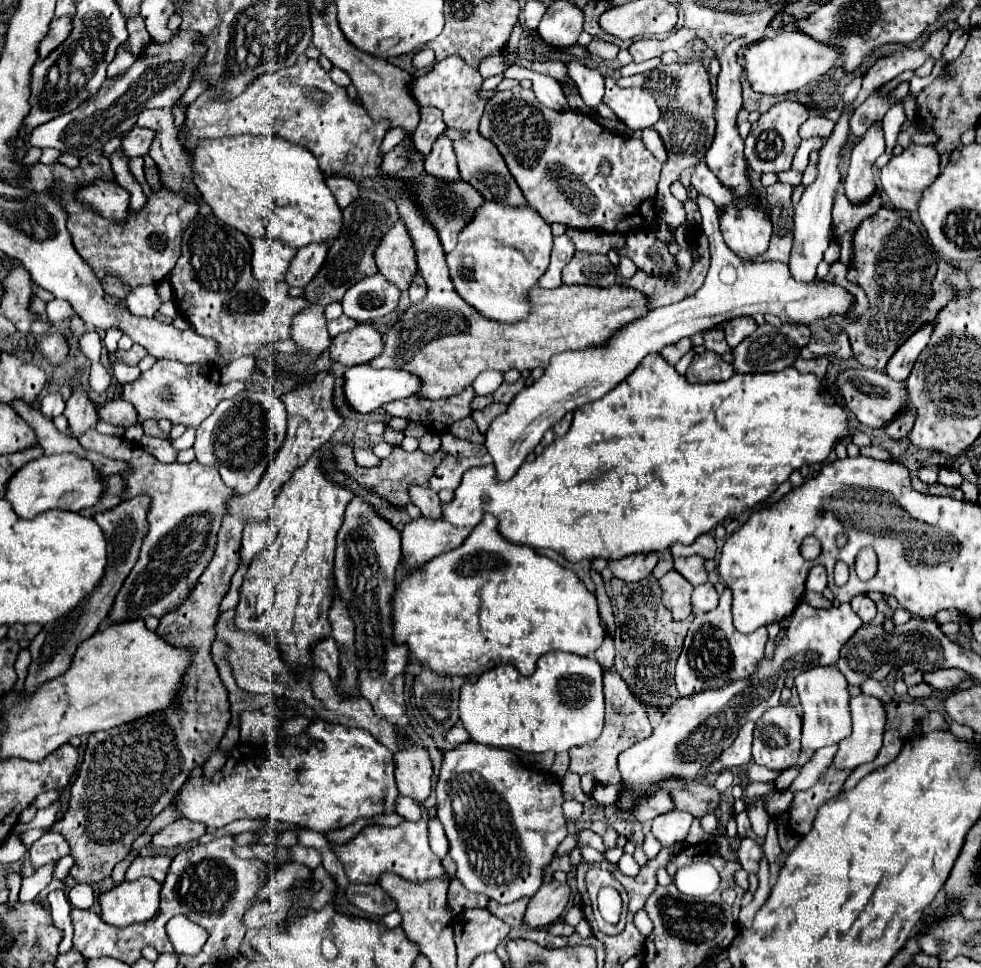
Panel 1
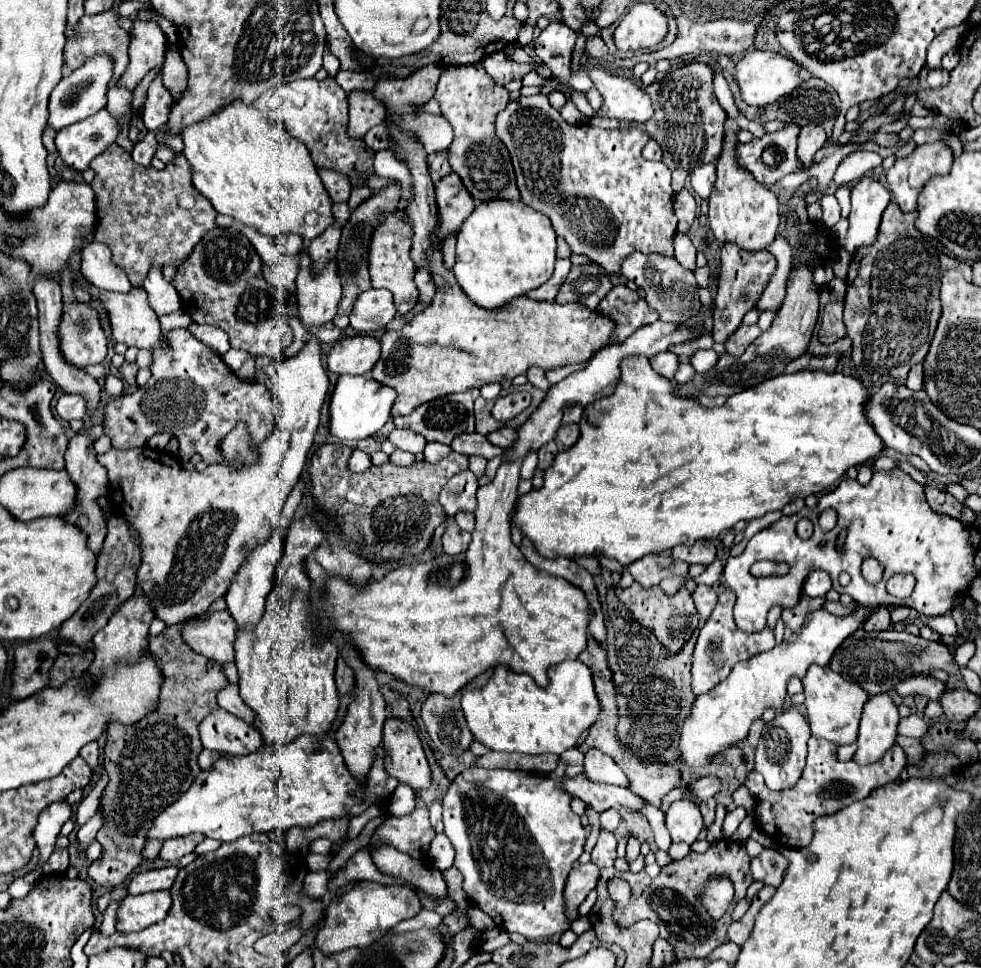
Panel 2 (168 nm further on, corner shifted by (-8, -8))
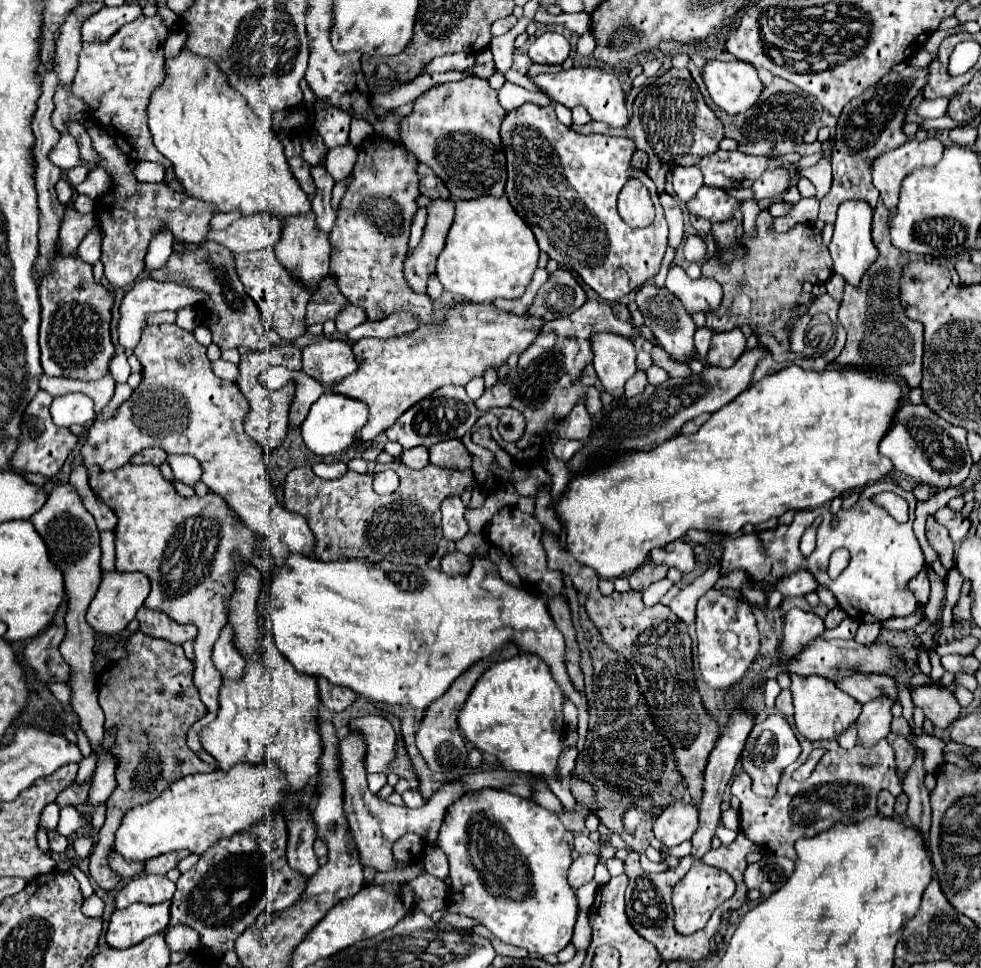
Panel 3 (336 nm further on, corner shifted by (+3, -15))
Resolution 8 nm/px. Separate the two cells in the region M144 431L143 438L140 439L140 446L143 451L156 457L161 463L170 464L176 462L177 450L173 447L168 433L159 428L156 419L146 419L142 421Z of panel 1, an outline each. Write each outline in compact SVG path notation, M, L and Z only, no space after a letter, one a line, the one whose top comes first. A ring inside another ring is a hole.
M146 419L146 421L142 421L142 429L144 431L144 435L148 435L148 437L158 438L158 439L168 439L170 440L170 436L168 433L162 431L159 428L159 424L156 419Z
M144 435L140 439L140 446L143 448L143 451L153 455L161 463L166 464L176 462L175 459L178 451L171 444L171 440L152 438L148 437L148 435Z

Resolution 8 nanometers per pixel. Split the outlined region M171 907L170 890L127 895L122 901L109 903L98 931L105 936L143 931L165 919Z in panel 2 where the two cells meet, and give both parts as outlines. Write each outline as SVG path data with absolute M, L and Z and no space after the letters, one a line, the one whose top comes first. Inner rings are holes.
M170 890L127 895L119 902L116 932L129 934L157 924L167 917L172 907Z
M111 901L103 914L103 923L98 930L105 936L113 936L116 933L116 915L120 901Z

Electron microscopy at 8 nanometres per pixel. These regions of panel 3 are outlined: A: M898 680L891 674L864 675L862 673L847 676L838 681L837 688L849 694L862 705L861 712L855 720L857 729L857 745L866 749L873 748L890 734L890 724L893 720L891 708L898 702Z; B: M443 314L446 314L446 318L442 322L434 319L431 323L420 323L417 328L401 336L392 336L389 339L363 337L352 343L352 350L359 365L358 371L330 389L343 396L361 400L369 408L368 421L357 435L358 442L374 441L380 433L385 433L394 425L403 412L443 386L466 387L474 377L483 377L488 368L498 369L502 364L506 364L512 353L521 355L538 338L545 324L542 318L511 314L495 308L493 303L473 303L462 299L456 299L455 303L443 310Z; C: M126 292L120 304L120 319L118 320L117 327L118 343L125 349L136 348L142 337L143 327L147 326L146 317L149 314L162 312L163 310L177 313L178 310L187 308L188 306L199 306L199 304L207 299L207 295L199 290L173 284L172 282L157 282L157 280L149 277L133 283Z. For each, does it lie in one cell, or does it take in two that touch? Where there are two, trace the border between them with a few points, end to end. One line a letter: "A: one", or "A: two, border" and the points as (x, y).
A: two, border (892, 703), (888, 698), (881, 696), (862, 705)
B: one
C: one

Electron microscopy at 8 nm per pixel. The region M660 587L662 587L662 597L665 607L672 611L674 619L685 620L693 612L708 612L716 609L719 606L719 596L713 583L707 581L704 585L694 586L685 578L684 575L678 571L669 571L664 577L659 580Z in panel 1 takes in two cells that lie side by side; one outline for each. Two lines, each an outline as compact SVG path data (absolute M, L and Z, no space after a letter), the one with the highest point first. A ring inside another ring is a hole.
M669 571L659 580L665 607L672 611L674 619L685 620L692 610L691 594L694 585L678 571Z
M707 581L704 585L694 586L691 594L692 610L694 612L708 612L719 606L719 596L713 583Z

